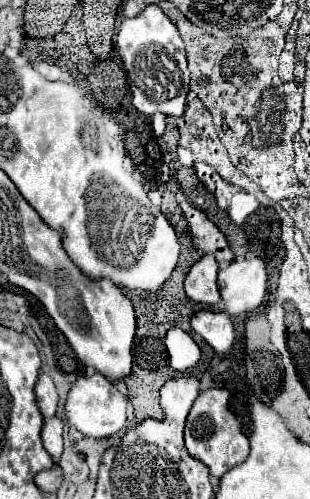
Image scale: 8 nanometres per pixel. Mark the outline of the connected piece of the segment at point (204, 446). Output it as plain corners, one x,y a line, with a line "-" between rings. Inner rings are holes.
226,388
202,390
194,400
186,420
186,448
190,456
198,458
210,468
210,474
222,478
230,468
242,464
250,454
250,442
240,422
240,416
232,408
232,394

